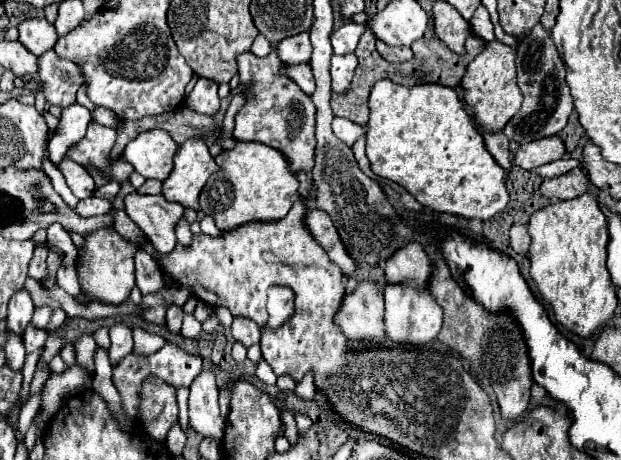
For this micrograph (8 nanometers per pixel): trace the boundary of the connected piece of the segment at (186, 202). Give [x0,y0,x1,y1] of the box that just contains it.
[162,140,218,210]

